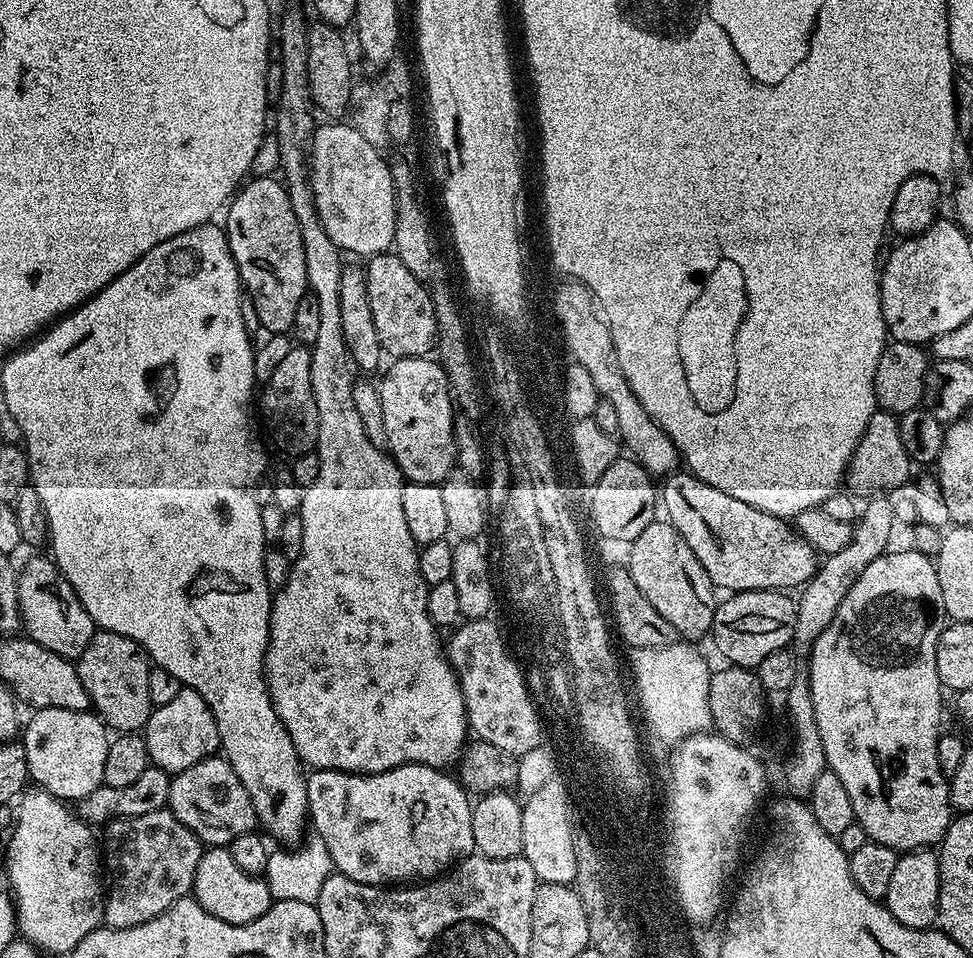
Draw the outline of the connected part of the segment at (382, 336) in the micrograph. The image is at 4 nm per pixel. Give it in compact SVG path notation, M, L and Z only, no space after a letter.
M381 254L371 257L364 268L364 281L370 298L370 314L374 314L374 330L378 330L378 342L389 357L403 358L406 356L428 356L431 353L432 343L437 343L436 335L436 306L434 296L426 289L425 281L414 278L406 266L395 254Z

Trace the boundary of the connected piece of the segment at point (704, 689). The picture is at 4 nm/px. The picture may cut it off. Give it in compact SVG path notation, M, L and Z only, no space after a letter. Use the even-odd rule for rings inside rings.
M681 642L665 648L637 648L631 653L632 672L636 675L634 692L644 697L652 729L664 740L673 741L676 745L713 727L710 712L712 672L703 654L696 648L699 647Z

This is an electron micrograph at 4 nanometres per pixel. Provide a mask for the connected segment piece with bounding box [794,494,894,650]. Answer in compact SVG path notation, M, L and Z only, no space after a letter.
M878 494L867 499L867 504L861 509L858 526L853 529L851 542L837 554L823 559L817 567L815 575L801 589L801 596L797 597L795 618L795 645L804 650L809 649L820 636L822 630L833 621L842 599L850 592L850 586L862 576L862 572L870 566L876 558L883 556L889 549L892 528L894 526L894 506L889 497Z

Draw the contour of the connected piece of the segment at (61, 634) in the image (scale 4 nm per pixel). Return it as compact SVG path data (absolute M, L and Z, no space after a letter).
M36 554L33 560L26 561L24 568L22 564L16 578L22 628L27 639L38 642L38 646L46 646L46 650L54 650L54 654L75 662L80 659L98 629L90 614L86 614L82 602L78 602L74 586L66 582L54 561L47 555L40 555L44 554Z

